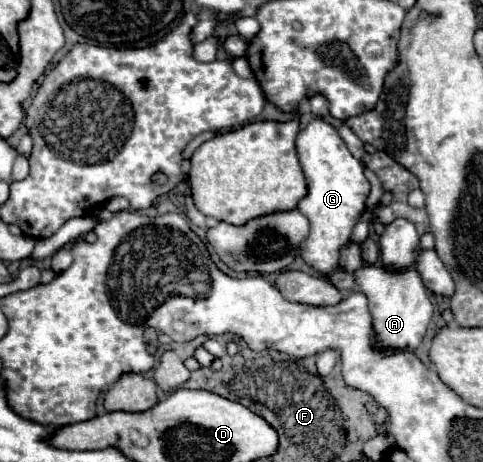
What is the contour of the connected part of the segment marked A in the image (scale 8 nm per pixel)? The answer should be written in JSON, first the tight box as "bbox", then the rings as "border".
{"bbox":[354,267,434,351],"border":[[[360,267],[354,271],[354,279],[356,279],[356,289],[360,289],[368,297],[374,347],[378,351],[384,349],[414,351],[422,343],[422,337],[434,313],[428,289],[424,287],[416,269],[410,267],[404,273],[390,273],[382,267]]]}

